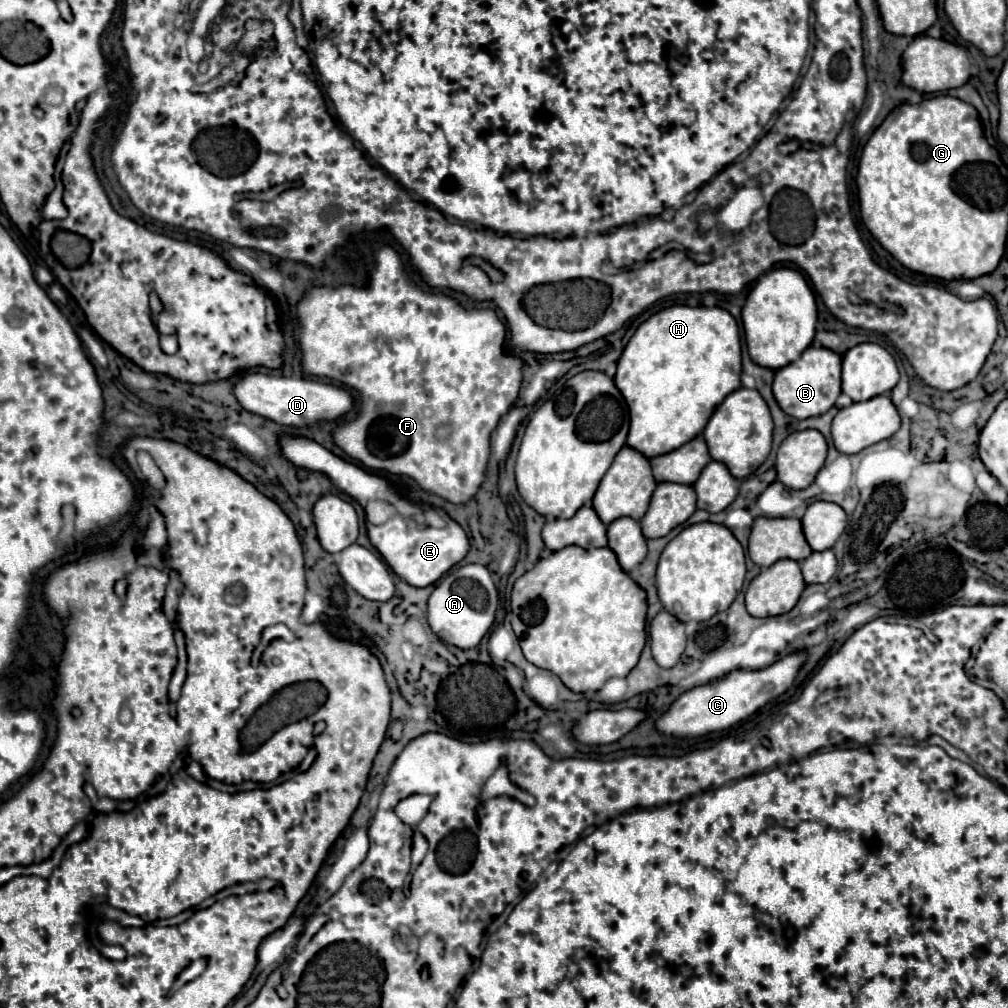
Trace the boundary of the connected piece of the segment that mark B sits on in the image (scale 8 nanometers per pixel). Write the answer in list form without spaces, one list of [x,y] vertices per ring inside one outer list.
[[[811,344],[793,364],[775,372],[773,394],[781,410],[799,420],[825,414],[841,394],[841,356],[829,348]]]

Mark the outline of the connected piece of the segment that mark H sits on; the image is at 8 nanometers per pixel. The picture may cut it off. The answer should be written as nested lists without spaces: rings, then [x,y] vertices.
[[[675,304],[645,320],[625,346],[619,362],[615,384],[629,404],[629,438],[627,444],[645,458],[653,458],[699,436],[725,396],[741,386],[741,340],[735,318],[719,306],[681,306]]]

